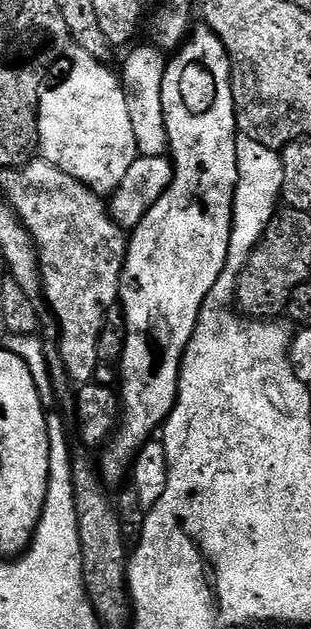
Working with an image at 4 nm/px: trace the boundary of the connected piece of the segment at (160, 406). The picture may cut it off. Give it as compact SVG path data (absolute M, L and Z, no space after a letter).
M208 24L194 25L185 45L166 61L163 88L161 89L161 103L163 104L167 150L171 155L173 163L173 179L168 188L163 192L163 196L159 196L157 203L149 209L147 216L143 216L143 220L132 230L131 237L128 239L129 251L125 254L125 267L121 273L121 289L119 291L119 306L120 309L125 309L125 322L123 321L125 347L121 353L121 361L119 363L121 416L113 437L109 439L104 447L103 453L100 455L102 458L99 458L101 477L109 484L121 482L124 478L126 481L133 460L139 451L141 451L141 447L156 435L153 433L160 426L161 430L166 425L169 415L174 413L177 405L177 381L181 375L181 361L185 355L185 349L191 340L191 336L198 333L201 312L206 309L208 303L205 301L211 298L211 295L216 291L219 276L225 273L225 265L227 264L227 252L229 251L231 228L233 227L233 201L235 200L235 188L237 187L237 140L239 131L237 129L233 93L231 92L231 68L229 67L227 48L223 44L223 40L219 40L219 36L215 36L215 32Z

